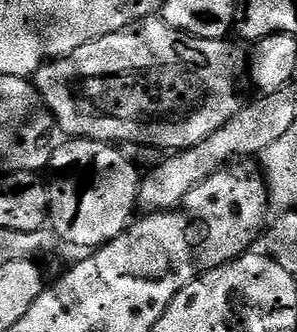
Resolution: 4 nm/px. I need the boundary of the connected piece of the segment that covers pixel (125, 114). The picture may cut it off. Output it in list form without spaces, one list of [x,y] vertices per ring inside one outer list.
[[[161,16],[145,17],[120,31],[112,31],[112,35],[104,35],[100,39],[92,39],[84,43],[84,47],[76,47],[63,57],[57,57],[54,61],[47,61],[38,68],[32,78],[33,85],[42,97],[43,103],[50,109],[56,123],[62,128],[65,136],[70,139],[85,139],[87,141],[105,141],[107,143],[123,143],[131,141],[142,145],[154,145],[161,151],[181,151],[191,149],[193,145],[204,143],[208,135],[214,131],[220,131],[228,119],[237,115],[244,104],[242,98],[242,80],[248,77],[248,53],[241,49],[241,44],[233,45],[233,40],[200,39],[187,33],[176,31],[176,27],[168,27],[168,23],[162,21]]]

